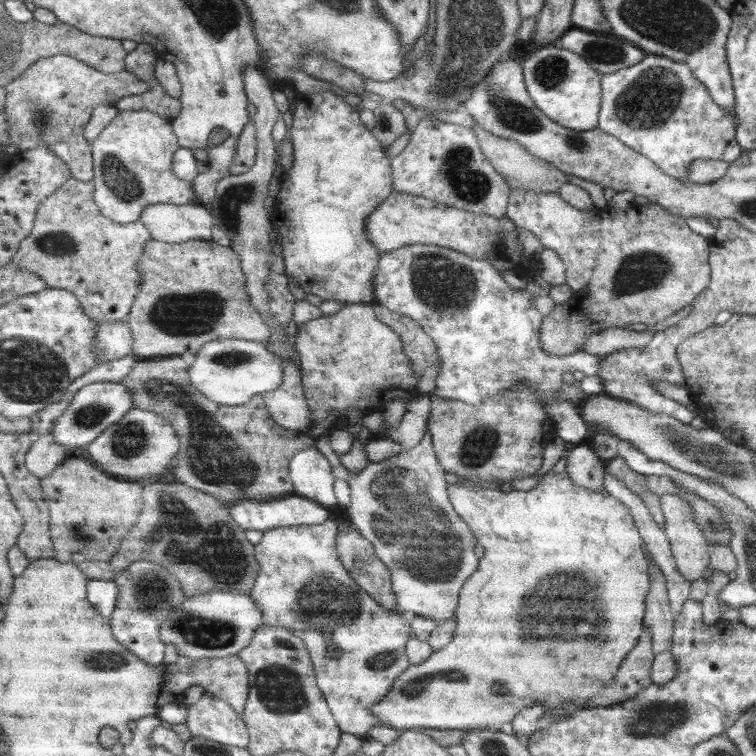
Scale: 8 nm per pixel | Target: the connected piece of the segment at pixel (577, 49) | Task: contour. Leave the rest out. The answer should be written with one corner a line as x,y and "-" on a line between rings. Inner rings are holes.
574,26
551,46
579,54
600,74
612,74
618,69
632,66
642,61
647,54
611,30
589,32

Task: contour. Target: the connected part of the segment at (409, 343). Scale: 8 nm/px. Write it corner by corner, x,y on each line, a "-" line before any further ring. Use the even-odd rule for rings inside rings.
373,304
375,315
380,322
388,325
402,341
404,354
411,362
412,371
420,377
416,390
421,394
430,394
436,388
440,372
440,359
437,346
422,327
409,316
392,312
383,305

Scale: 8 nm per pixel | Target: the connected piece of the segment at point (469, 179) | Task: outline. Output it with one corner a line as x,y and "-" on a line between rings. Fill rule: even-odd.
424,118
412,132
404,150
392,158
391,166
392,186
396,192
429,198
474,214
489,214
494,218
506,215
507,182
485,158
470,128

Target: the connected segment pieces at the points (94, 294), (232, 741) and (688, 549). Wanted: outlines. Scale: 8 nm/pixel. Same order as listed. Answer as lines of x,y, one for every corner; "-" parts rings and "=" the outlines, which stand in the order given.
76,178
68,179
56,192
48,195
39,204
31,234
24,238
12,262
19,269
36,273
48,287
72,291
83,306
84,312
99,325
101,322
114,322
126,318
132,308
140,275
136,270
143,246
152,237
140,220
120,224
106,218
93,199
95,186
92,181
82,182
=
203,694
198,702
187,706
186,726
192,735
221,745
247,748
249,734
241,718
221,698
=
663,494
660,497
661,509
665,516
665,530
669,543
671,544
671,551
680,575
692,583
695,580
704,578
709,568
709,553
710,544
707,538
697,525
693,517
693,510
690,503
684,500
680,495

